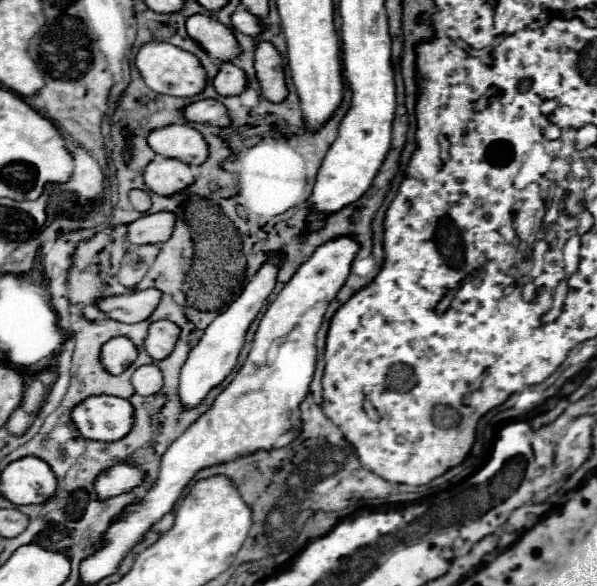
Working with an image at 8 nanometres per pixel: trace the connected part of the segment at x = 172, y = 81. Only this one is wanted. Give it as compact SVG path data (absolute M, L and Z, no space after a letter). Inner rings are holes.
M148 43L144 45L136 55L136 65L146 81L146 85L164 95L176 95L176 97L196 97L206 89L206 69L202 69L202 63L192 53L186 53L184 49L178 49L170 43Z

